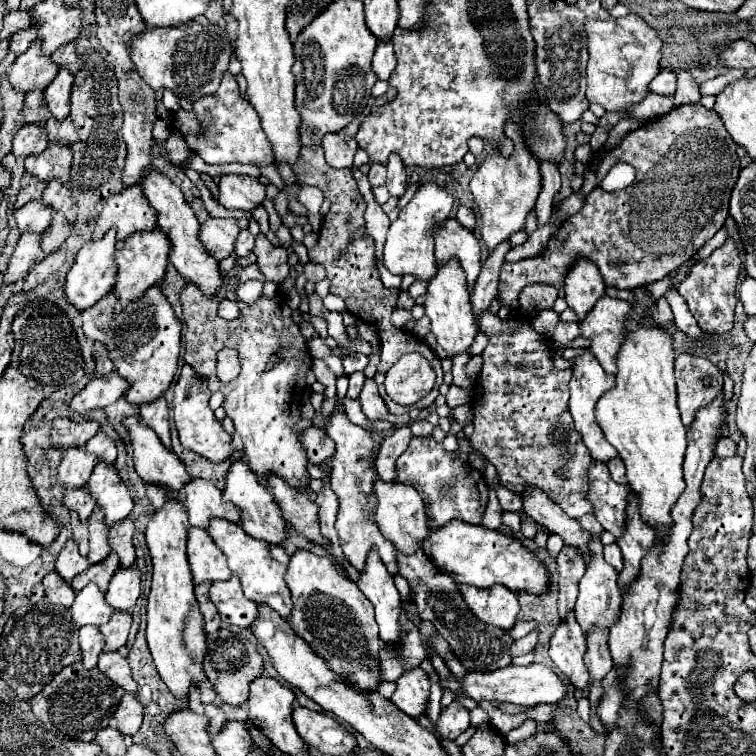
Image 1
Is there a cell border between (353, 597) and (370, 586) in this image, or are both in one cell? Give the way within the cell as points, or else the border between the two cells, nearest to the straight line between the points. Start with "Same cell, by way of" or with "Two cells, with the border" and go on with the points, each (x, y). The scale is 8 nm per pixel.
Two cells, with the border (357, 583), (360, 591), (364, 593), (374, 606), (375, 620), (379, 625), (379, 636), (383, 644)

